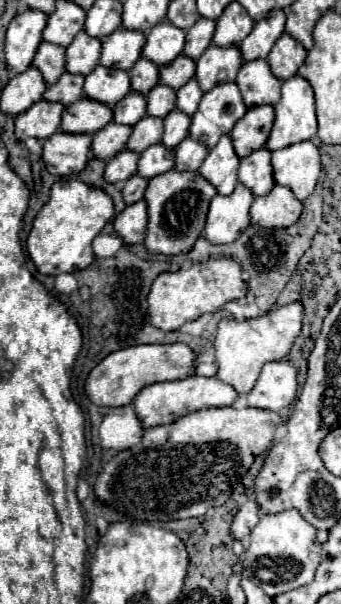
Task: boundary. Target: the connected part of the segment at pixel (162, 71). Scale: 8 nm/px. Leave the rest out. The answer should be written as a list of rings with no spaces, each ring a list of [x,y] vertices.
[[[179,55],[169,65],[159,67],[159,81],[165,83],[167,87],[173,87],[175,91],[193,77],[195,77],[195,61],[185,55]]]

